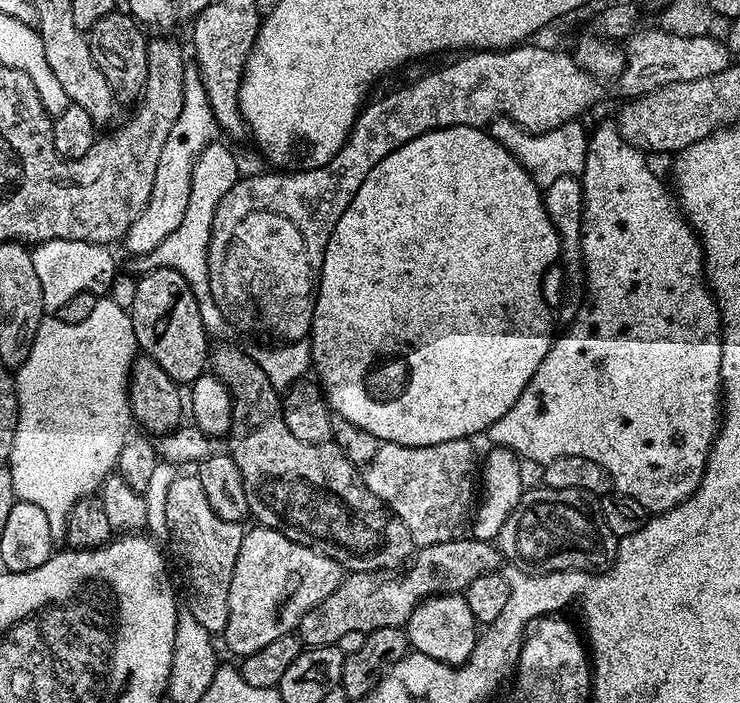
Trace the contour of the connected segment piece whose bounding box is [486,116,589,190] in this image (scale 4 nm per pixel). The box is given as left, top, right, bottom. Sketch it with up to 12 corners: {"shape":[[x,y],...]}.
{"shape":[[509,116],[486,131],[542,190],[579,177],[589,133],[580,122],[530,132]]}

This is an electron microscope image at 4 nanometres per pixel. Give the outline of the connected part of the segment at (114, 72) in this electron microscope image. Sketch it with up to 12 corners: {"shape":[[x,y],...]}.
{"shape":[[127,11],[87,33],[121,105],[146,86],[149,37]]}

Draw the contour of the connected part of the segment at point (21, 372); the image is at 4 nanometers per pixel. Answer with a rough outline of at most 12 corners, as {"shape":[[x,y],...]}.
{"shape":[[129,309],[45,318],[6,464],[64,536],[134,428]]}

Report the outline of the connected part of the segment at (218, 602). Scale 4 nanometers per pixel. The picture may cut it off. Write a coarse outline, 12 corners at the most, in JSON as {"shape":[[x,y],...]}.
{"shape":[[199,475],[166,497],[186,610],[213,634],[230,618],[245,529],[214,514]]}

